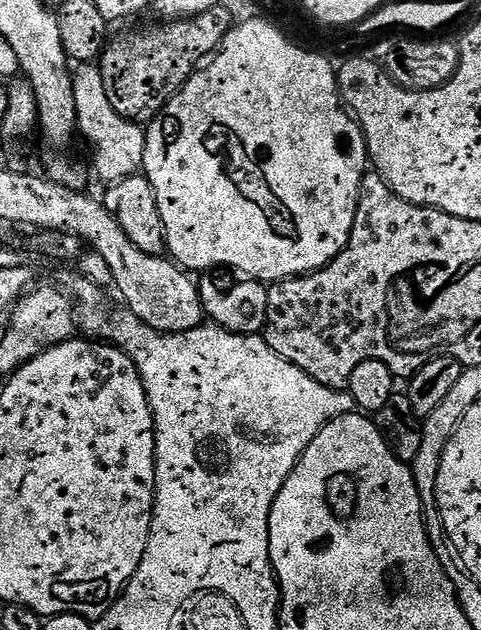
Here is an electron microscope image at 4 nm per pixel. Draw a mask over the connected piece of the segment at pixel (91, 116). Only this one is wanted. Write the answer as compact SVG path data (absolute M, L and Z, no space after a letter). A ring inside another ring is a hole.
M77 61L70 66L71 78L73 79L73 87L75 88L75 102L77 103L77 111L79 112L79 127L77 130L80 138L91 144L91 149L95 152L95 169L93 165L93 173L100 177L101 180L107 181L108 186L124 181L126 177L136 176L143 168L143 160L145 159L145 139L147 134L144 126L137 121L130 121L121 115L117 115L113 103L109 103L109 94L105 91L105 83L101 79L101 71L98 64L94 61Z

